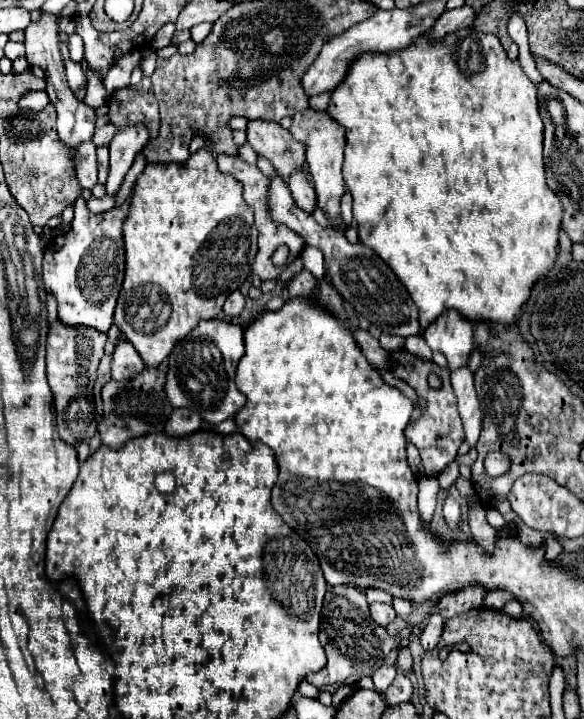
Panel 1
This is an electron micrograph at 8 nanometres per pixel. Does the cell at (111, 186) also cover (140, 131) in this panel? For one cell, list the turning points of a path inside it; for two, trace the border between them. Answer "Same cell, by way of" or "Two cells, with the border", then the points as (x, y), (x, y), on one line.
Same cell, by way of (128, 159), (140, 140)

